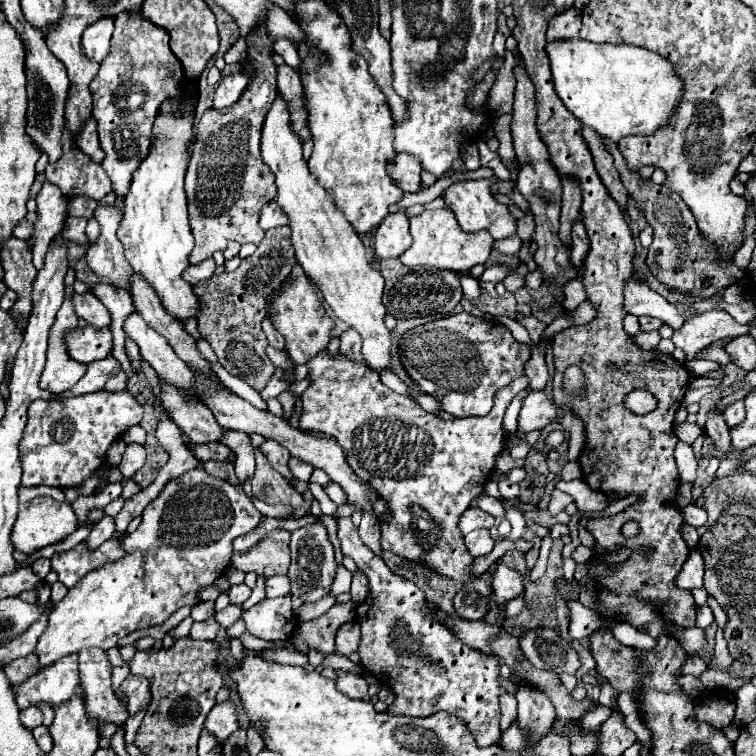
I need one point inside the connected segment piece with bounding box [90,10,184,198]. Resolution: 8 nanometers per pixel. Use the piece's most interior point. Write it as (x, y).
(140, 72)

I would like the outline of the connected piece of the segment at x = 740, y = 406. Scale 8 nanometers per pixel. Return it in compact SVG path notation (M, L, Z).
M738 400L738 402L730 404L730 406L726 408L726 412L724 412L724 420L726 420L726 424L728 424L730 428L738 426L738 424L744 420L744 400Z

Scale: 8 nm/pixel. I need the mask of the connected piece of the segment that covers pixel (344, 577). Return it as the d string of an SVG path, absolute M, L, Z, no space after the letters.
M338 566L336 576L334 576L334 582L330 586L330 594L332 596L338 596L342 592L350 592L350 580L352 580L352 574L344 566Z

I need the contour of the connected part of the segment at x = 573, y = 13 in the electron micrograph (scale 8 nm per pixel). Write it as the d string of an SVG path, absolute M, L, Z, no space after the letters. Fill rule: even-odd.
M572 6L566 12L560 12L550 20L546 38L548 40L578 38L578 30L580 30L580 10Z

